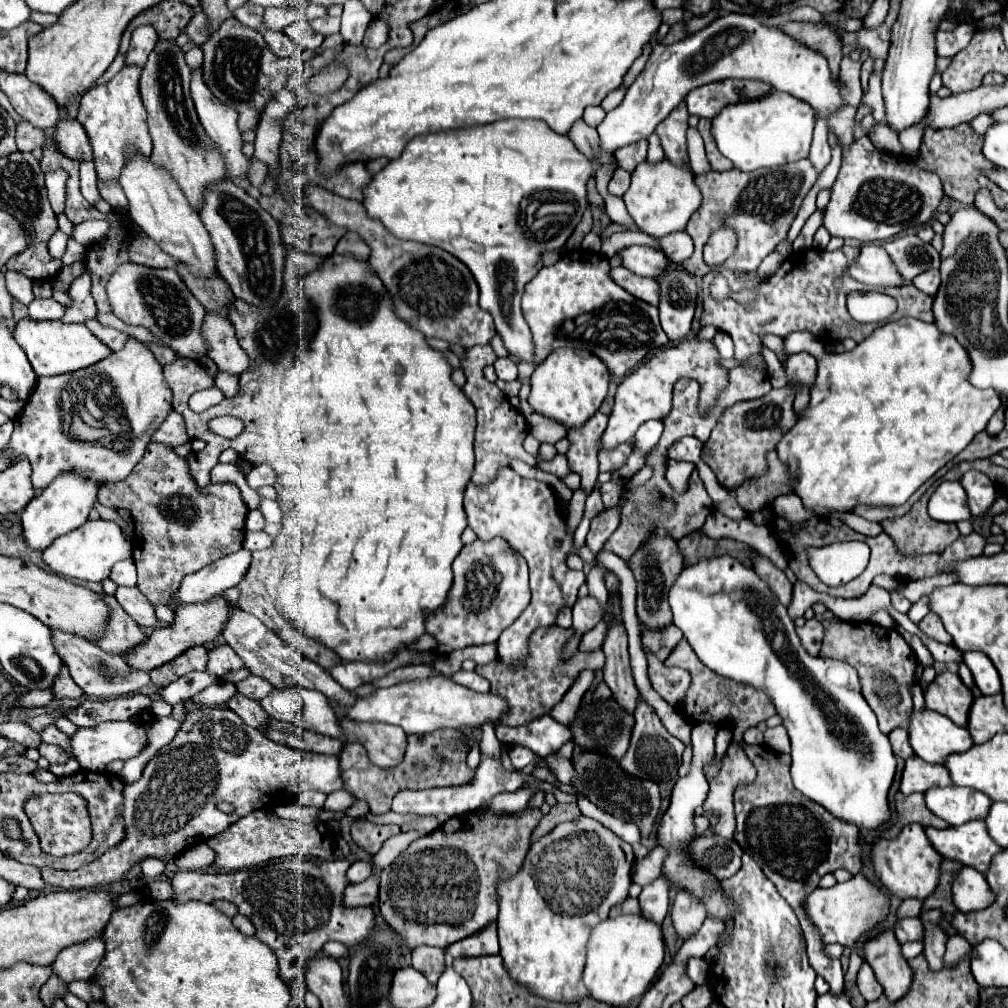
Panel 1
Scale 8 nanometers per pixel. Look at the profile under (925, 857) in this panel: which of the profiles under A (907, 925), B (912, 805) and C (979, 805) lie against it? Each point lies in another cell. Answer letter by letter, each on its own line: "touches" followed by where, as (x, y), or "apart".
A: apart
B: touches (903, 828)
C: apart

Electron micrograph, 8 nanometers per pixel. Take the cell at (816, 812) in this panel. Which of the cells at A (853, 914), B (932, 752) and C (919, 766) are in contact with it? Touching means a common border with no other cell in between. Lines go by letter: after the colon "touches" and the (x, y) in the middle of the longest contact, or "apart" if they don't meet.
A: touches (810, 919)
B: apart
C: apart

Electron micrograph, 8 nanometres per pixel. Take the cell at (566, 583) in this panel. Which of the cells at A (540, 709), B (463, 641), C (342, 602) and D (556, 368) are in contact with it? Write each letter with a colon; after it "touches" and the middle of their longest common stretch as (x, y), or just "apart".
A: touches (528, 648)
B: touches (528, 576)
C: touches (463, 506)
D: apart

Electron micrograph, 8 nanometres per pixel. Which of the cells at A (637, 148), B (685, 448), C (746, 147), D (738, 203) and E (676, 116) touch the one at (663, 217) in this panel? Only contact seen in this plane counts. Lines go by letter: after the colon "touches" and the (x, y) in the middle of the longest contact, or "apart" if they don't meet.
A: touches (639, 164)
B: apart
C: apart
D: touches (699, 206)
E: touches (673, 162)

